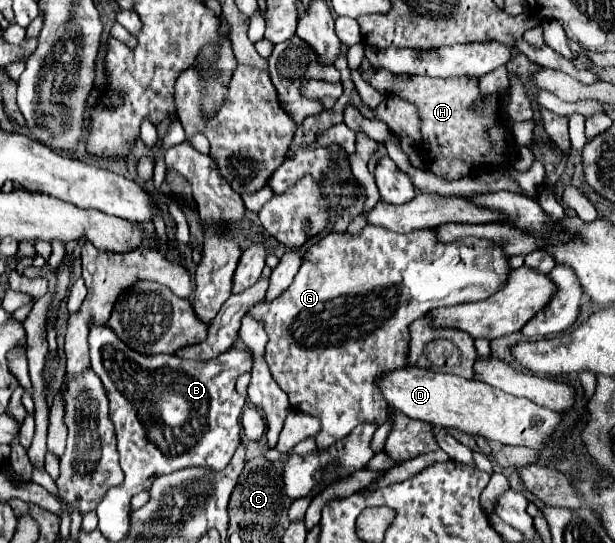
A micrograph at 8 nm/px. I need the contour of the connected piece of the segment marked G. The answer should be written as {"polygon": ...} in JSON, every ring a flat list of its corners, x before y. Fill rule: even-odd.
{"polygon":[[366,225,358,237,350,237,348,233,328,233,318,243,310,245,292,285,278,295,278,299,262,299,258,305,250,307,250,313,246,315,260,319,264,325,268,333,266,363,270,365,274,379,278,379,280,389,288,393,294,411,316,415,322,421,316,445,318,449,328,449,336,441,348,437,350,431,362,423,380,427,386,421,388,405,374,381,392,369,408,365,408,325,412,321,436,307,482,301,490,297,502,287,508,271,508,257,504,257,500,245,486,239,470,237,458,243,438,243,432,229,398,235],[406,267,408,287,402,279,402,271]]}

